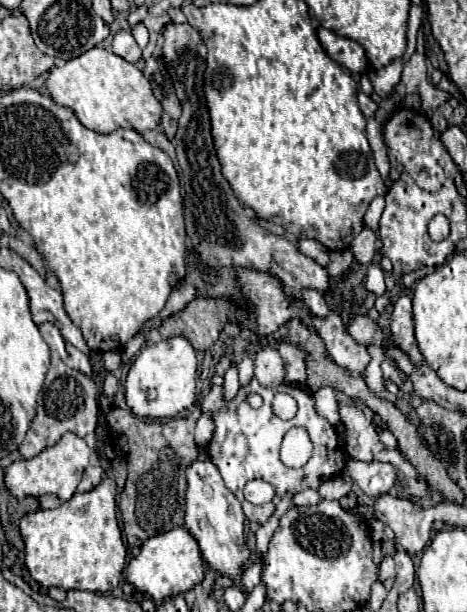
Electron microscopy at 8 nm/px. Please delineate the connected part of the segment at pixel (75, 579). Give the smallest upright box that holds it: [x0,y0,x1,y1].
[21,453,127,593]

